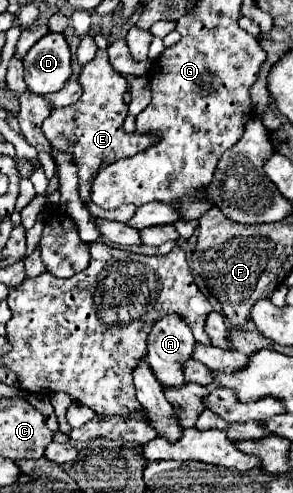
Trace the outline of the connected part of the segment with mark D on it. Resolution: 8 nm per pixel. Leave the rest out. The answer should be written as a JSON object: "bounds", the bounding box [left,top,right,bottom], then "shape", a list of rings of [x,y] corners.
{"bounds":[23,33,73,95],"shape":[[[47,33],[39,39],[23,57],[23,63],[25,83],[37,95],[59,91],[73,75],[71,51],[61,33]]]}

